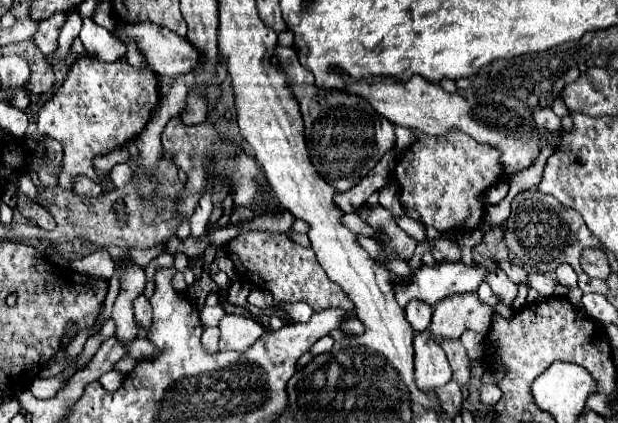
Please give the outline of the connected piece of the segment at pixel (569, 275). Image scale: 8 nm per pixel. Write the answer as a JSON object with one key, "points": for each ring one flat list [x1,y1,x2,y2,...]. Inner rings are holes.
{"points":[[561,265,561,267,557,267,555,275,557,275,559,285,563,285,563,287,567,287,567,289,577,289,577,273,573,271,571,265]]}

